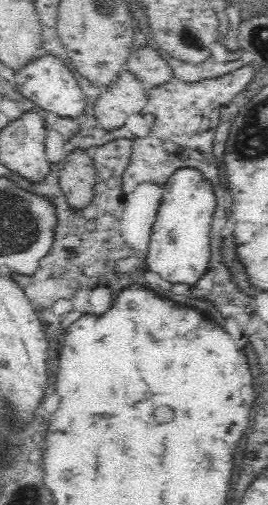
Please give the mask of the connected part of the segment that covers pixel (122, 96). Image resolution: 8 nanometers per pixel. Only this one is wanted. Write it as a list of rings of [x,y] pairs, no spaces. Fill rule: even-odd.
[[[125,69],[118,79],[94,101],[94,117],[102,129],[117,129],[132,114],[140,113],[149,89]]]

